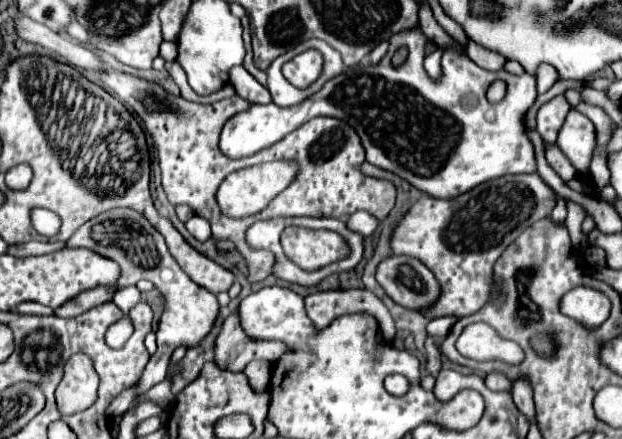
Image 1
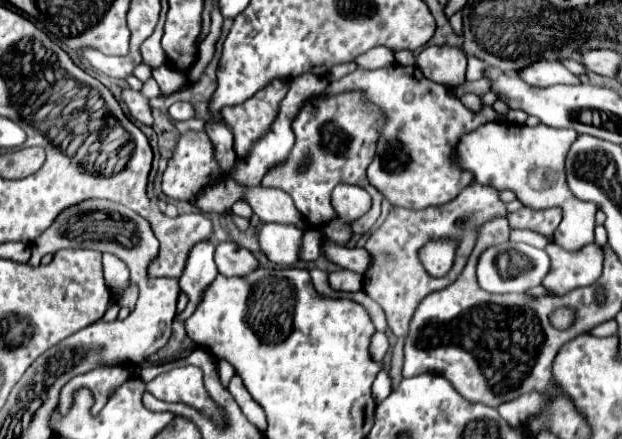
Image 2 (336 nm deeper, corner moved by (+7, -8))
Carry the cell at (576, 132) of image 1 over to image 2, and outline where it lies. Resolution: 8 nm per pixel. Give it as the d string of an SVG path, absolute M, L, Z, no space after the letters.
M507 120L487 122L473 132L467 132L457 142L459 168L471 172L475 182L493 186L497 190L515 192L517 200L533 210L547 210L559 206L563 220L555 230L555 242L565 250L579 250L593 242L597 206L575 198L565 182L565 158L575 142L577 132L567 128L551 128L545 124L519 126Z

